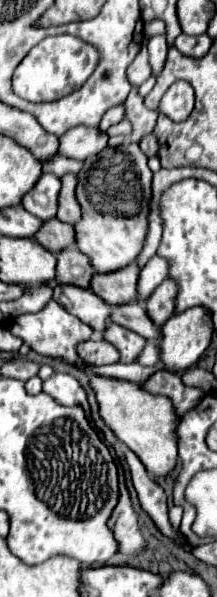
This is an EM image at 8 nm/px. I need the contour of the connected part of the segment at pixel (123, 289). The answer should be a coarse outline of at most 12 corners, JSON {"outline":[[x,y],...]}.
{"outline":[[138,266],[96,272],[90,290],[106,304],[120,306],[136,298]]}

